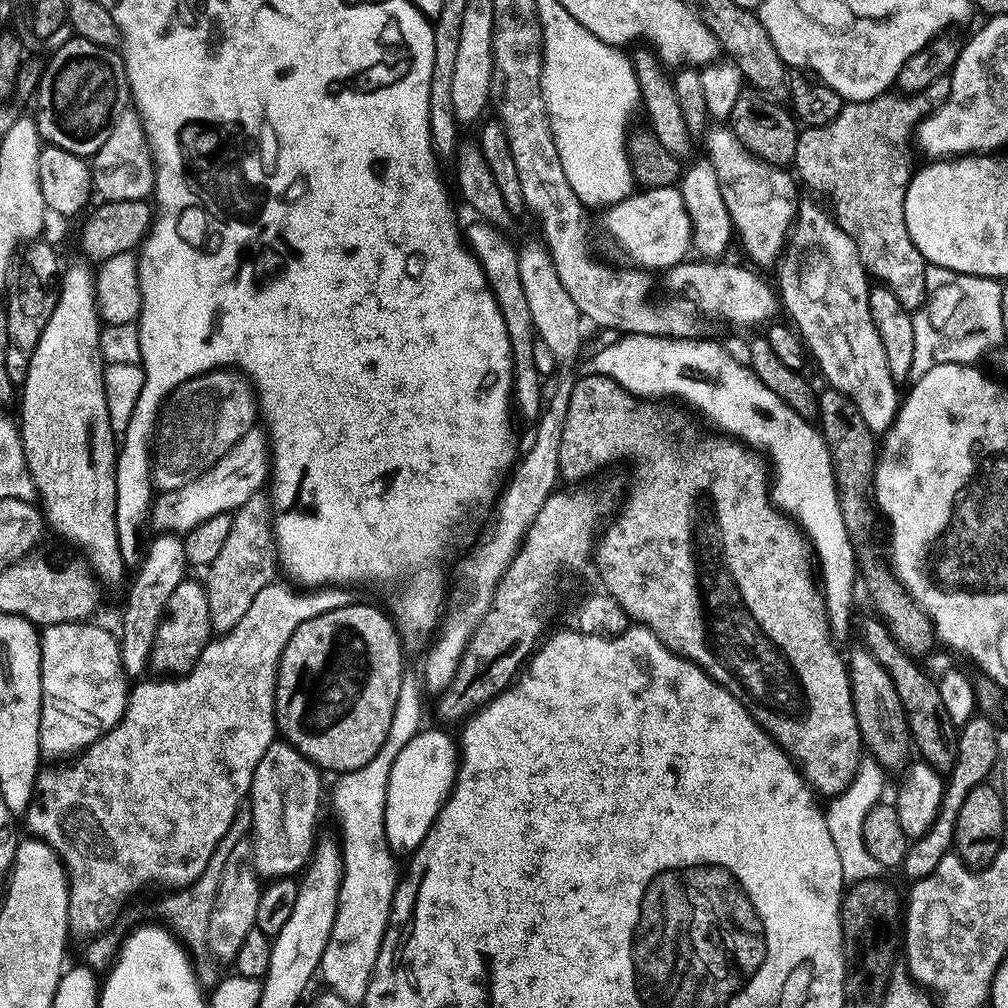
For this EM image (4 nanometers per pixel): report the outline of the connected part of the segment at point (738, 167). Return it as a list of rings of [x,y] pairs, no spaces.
[[[709,127],[707,129],[708,151],[706,151],[706,156],[711,160],[714,172],[717,174],[722,199],[732,219],[735,235],[738,237],[738,242],[740,238],[745,254],[754,263],[775,265],[779,261],[780,253],[784,251],[788,234],[792,230],[792,222],[797,219],[797,181],[791,171],[775,164],[768,164],[750,154],[738,142],[731,127],[716,127],[720,128]]]

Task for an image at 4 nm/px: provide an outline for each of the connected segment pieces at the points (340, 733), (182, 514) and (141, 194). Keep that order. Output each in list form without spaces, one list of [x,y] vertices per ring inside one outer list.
[[[359,602],[338,610],[326,610],[302,622],[302,626],[290,634],[286,650],[282,650],[276,675],[276,727],[287,743],[321,770],[329,768],[333,774],[358,770],[378,754],[386,741],[406,661],[400,645],[401,633],[393,617],[385,612]]]
[[[258,424],[252,425],[250,430],[243,435],[231,447],[226,456],[222,457],[215,466],[209,468],[200,476],[197,476],[186,486],[176,491],[160,492],[154,499],[151,507],[150,522],[156,526],[157,531],[175,532],[177,535],[185,535],[202,522],[218,514],[232,513],[239,509],[247,498],[252,497],[256,492],[261,491],[267,483],[270,474],[270,445],[267,431]]]
[[[125,110],[118,114],[110,138],[102,142],[98,151],[90,157],[91,187],[101,201],[125,202],[148,200],[152,196],[152,183],[156,177],[156,166],[152,162],[152,147],[148,145],[148,135],[140,114],[135,110]]]

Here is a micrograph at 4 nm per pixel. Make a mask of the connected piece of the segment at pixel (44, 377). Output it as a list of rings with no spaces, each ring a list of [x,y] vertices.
[[[81,263],[70,265],[65,272],[63,269],[59,277],[54,314],[50,314],[50,322],[46,322],[46,330],[42,330],[42,338],[38,338],[38,346],[30,358],[28,373],[18,396],[18,427],[26,466],[32,475],[47,527],[84,551],[83,559],[101,585],[109,584],[116,588],[125,583],[126,573],[115,524],[118,436],[110,424],[104,393],[106,361],[99,348],[102,321],[96,310],[96,278],[93,269],[88,269],[87,263]]]

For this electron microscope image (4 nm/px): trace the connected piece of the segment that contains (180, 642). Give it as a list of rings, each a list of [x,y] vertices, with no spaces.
[[[185,578],[182,582],[178,582],[174,594],[170,594],[166,602],[164,619],[160,621],[158,634],[154,638],[151,667],[153,669],[156,667],[160,671],[157,673],[167,674],[172,678],[190,671],[198,662],[212,635],[207,587],[201,581],[199,584],[192,578]]]

